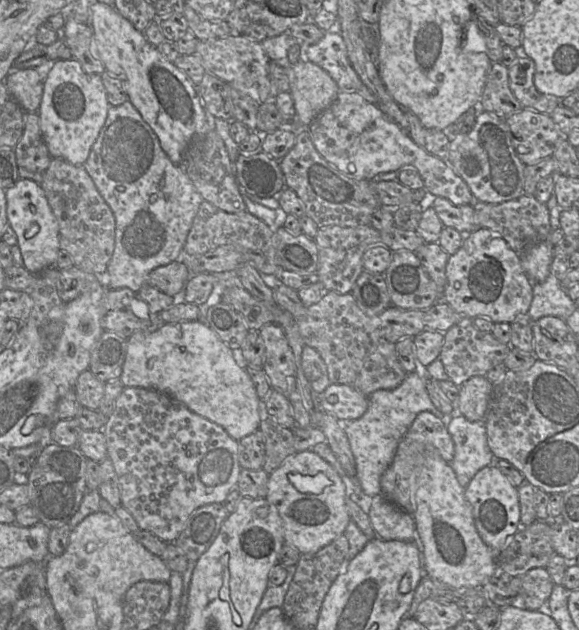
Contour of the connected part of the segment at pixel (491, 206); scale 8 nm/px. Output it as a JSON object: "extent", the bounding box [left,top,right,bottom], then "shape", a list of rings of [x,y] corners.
{"extent":[473,194,552,255],"shape":[[[523,194],[518,198],[501,203],[474,201],[473,208],[477,216],[477,225],[499,234],[519,255],[546,240],[552,229],[549,209],[546,204],[539,202],[533,195]]]}

